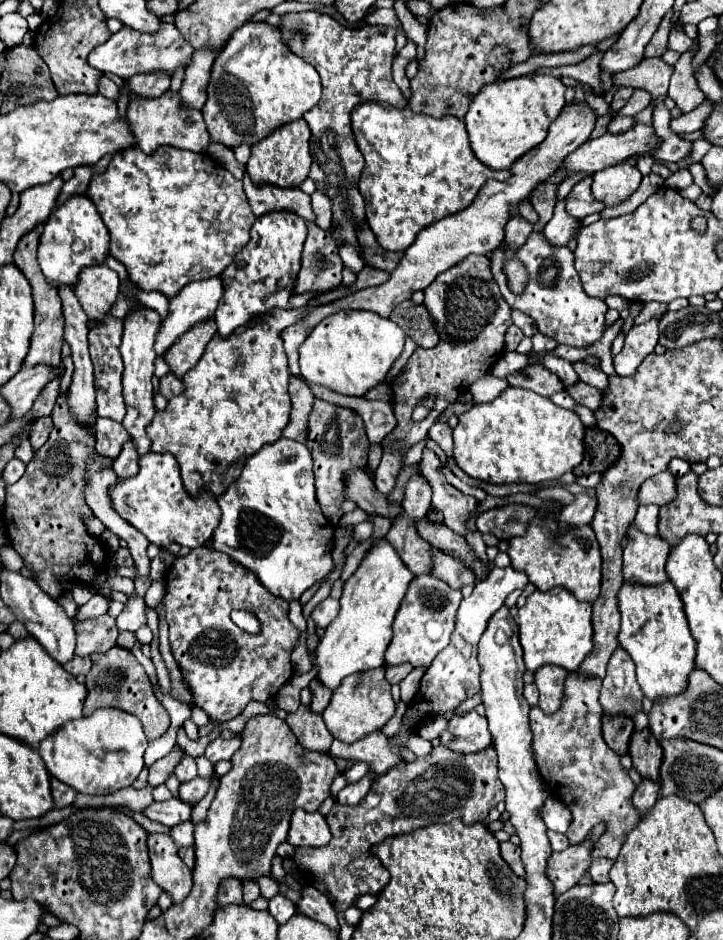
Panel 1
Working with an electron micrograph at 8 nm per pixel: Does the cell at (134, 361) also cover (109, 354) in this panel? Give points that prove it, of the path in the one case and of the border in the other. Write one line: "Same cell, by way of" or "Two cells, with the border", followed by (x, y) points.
Two cells, with the border (122, 423), (124, 416), (126, 415), (126, 405), (122, 394), (122, 376), (124, 371), (124, 363), (120, 352), (123, 334), (123, 320)

